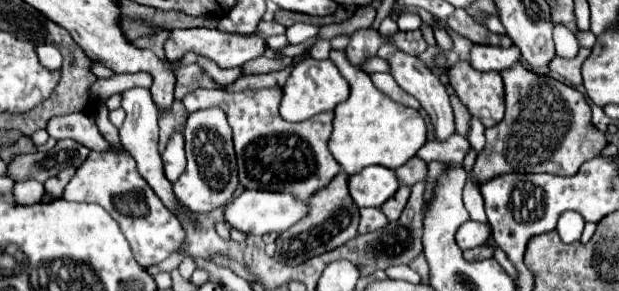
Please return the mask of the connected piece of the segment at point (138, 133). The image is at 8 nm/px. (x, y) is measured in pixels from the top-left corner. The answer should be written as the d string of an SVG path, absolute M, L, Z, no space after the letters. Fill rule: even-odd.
M133 87L129 91L123 91L121 93L123 101L121 101L121 107L125 109L127 117L123 121L123 127L119 129L119 137L121 137L121 143L123 147L127 147L127 151L133 155L133 159L137 161L137 169L141 173L141 177L149 183L149 187L155 191L155 195L163 201L163 205L169 207L169 211L177 217L187 217L187 215L193 215L191 211L187 211L187 207L183 207L183 203L179 203L175 199L175 193L173 193L173 185L169 179L165 179L165 173L163 173L163 163L161 163L161 155L157 151L157 119L159 119L159 107L155 105L155 101L151 99L151 91L149 89L143 89L143 87Z

